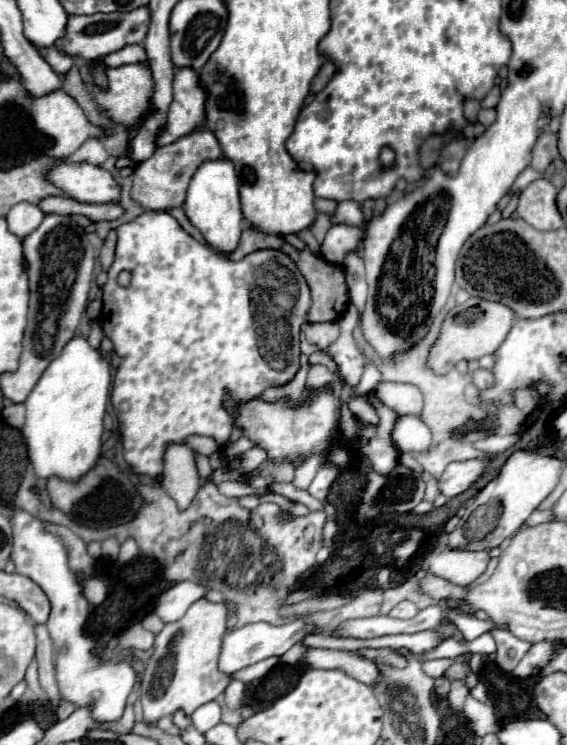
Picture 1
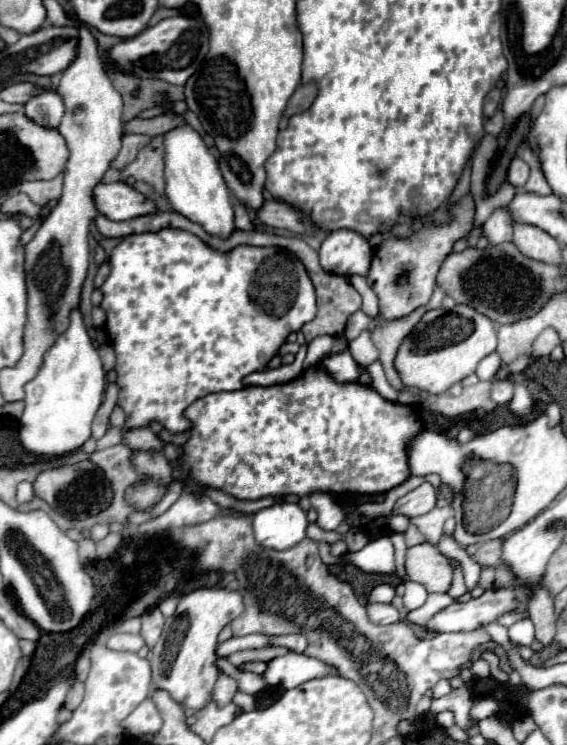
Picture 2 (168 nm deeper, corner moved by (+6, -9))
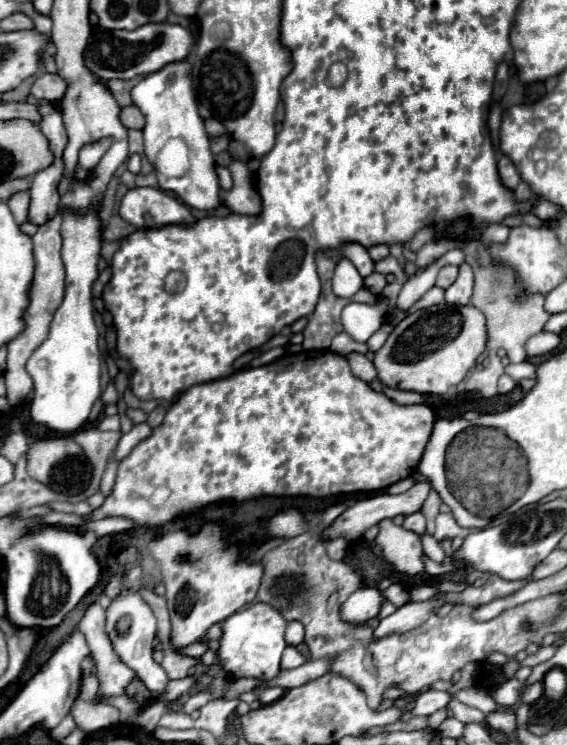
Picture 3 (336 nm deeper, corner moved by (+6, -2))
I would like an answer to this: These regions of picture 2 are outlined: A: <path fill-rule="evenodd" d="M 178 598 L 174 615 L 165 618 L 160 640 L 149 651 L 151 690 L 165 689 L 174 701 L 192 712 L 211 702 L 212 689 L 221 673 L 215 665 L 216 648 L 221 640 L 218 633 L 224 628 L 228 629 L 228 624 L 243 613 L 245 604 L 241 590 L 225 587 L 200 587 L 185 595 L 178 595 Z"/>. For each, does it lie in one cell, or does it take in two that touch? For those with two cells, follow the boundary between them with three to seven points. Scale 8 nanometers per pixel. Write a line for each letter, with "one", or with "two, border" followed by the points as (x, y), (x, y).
A: one

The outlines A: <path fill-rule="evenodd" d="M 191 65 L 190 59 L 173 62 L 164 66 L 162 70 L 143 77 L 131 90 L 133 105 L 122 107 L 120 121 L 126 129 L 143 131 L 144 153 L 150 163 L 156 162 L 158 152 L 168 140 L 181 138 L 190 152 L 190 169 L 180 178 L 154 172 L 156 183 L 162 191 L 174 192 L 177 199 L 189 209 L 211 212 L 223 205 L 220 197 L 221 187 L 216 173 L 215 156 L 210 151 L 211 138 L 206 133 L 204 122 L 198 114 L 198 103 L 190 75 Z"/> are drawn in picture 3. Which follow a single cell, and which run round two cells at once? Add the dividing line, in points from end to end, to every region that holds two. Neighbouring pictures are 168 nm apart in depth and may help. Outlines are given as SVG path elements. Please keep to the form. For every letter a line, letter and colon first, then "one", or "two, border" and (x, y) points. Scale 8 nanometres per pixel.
A: two, border (133, 105), (136, 106), (144, 117), (145, 124), (143, 130)

